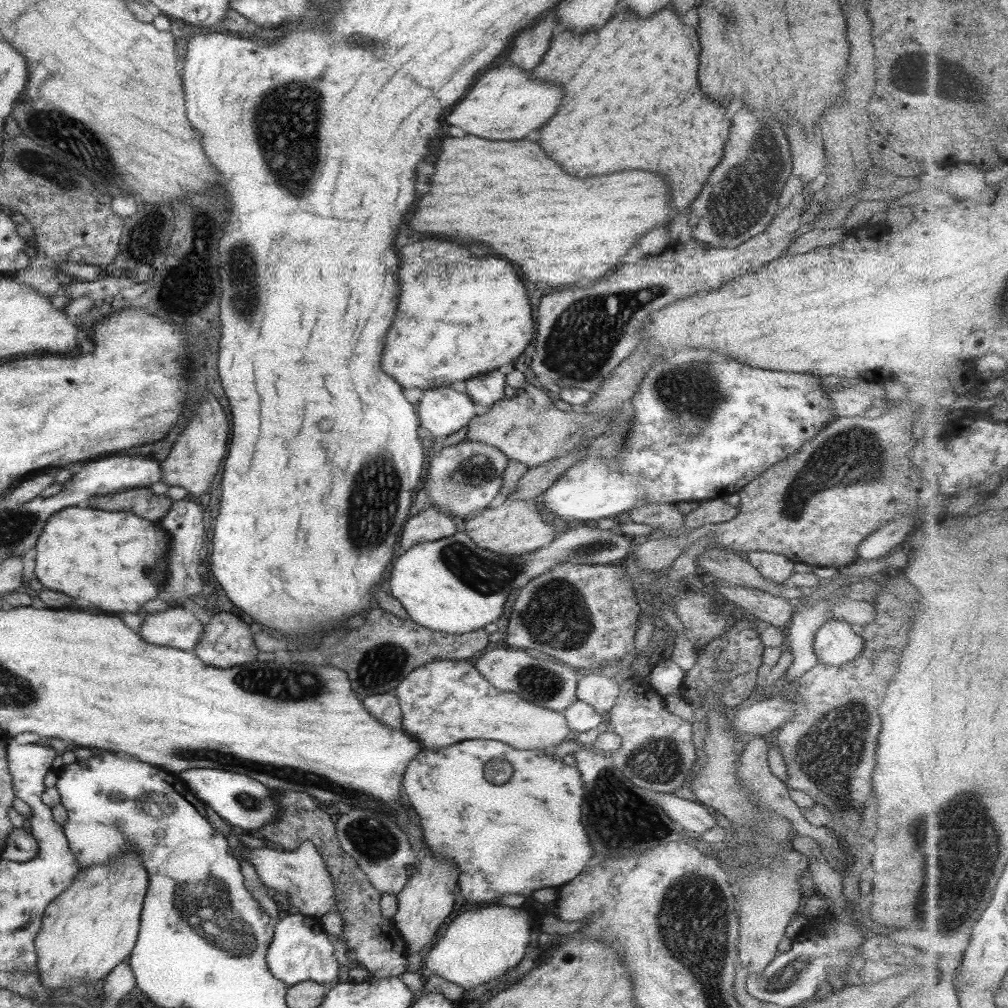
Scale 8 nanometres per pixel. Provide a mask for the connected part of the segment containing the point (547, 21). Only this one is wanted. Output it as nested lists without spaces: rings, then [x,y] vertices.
[[[553,10],[541,18],[543,20],[539,20],[537,26],[527,28],[527,30],[519,33],[506,55],[505,62],[528,72],[541,62],[543,54],[549,48],[549,40],[557,30]]]

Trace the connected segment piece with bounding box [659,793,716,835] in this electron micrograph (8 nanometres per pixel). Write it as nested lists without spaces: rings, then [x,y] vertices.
[[[671,793],[659,794],[659,804],[669,819],[675,821],[682,830],[697,832],[701,835],[702,832],[716,826],[715,820],[699,802],[675,798],[669,794]]]

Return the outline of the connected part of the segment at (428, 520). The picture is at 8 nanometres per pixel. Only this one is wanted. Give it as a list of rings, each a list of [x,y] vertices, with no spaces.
[[[429,506],[407,518],[400,533],[399,546],[394,549],[393,560],[415,544],[441,540],[454,532],[453,517]]]

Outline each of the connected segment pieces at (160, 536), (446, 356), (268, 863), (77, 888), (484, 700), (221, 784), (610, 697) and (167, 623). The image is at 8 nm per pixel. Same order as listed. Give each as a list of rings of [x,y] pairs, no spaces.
[[[63,508],[61,512],[55,512],[55,514],[49,516],[49,520],[45,522],[45,526],[41,530],[41,536],[37,538],[33,572],[43,588],[67,594],[71,598],[83,598],[83,600],[87,600],[83,606],[99,608],[105,614],[107,612],[113,612],[113,614],[131,612],[131,614],[135,614],[147,600],[153,600],[159,594],[159,590],[165,586],[165,552],[167,552],[167,544],[169,544],[169,536],[163,531],[163,527],[159,526],[157,522],[147,522],[147,520],[143,520],[143,518],[139,518],[131,512],[103,512],[103,510],[91,510],[91,508],[73,508],[73,510]]]
[[[419,240],[415,244],[401,246],[397,254],[399,254],[397,256],[399,258],[397,282],[401,286],[401,292],[398,293],[398,303],[395,306],[389,330],[385,332],[385,348],[383,348],[383,356],[381,356],[381,370],[385,374],[389,374],[401,389],[417,388],[423,391],[439,388],[441,385],[449,386],[454,380],[464,382],[477,374],[499,369],[503,364],[509,365],[511,360],[515,360],[525,350],[529,340],[531,340],[531,332],[533,332],[533,316],[531,316],[531,306],[529,306],[529,300],[527,300],[525,286],[521,284],[519,276],[515,274],[513,266],[509,262],[499,260],[499,258],[475,258],[467,248],[451,244],[451,242],[443,242],[443,240],[427,240],[427,244],[425,244],[425,240]]]
[[[311,842],[301,844],[292,852],[269,850],[269,848],[236,849],[236,855],[239,860],[249,861],[255,867],[259,881],[265,887],[281,892],[281,894],[287,894],[292,911],[316,920],[326,912],[336,911],[333,882],[329,877],[329,872],[325,869],[321,855]]]
[[[133,851],[79,870],[71,885],[45,907],[41,918],[35,938],[41,985],[63,991],[80,982],[93,984],[125,961],[136,942],[147,884],[145,867]]]
[[[438,660],[414,668],[398,682],[393,690],[401,711],[401,729],[407,728],[407,734],[417,738],[423,748],[443,748],[462,740],[497,740],[517,750],[545,749],[557,747],[566,741],[569,734],[563,711],[555,712],[529,704],[514,692],[503,692],[493,688],[483,678],[471,662]]]
[[[189,768],[176,775],[195,798],[205,803],[205,806],[211,808],[215,814],[218,814],[225,822],[229,822],[231,826],[237,826],[243,830],[258,830],[276,820],[273,796],[267,787],[257,780],[214,768]]]
[[[589,673],[579,676],[576,684],[576,700],[581,700],[588,704],[602,718],[607,712],[619,694],[619,684],[613,680],[613,676]]]
[[[169,607],[164,612],[147,614],[137,635],[146,643],[193,651],[195,642],[201,638],[201,622],[179,607]]]

